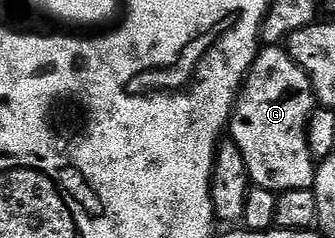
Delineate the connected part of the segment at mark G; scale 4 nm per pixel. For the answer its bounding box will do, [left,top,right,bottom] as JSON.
[227,45,318,192]

